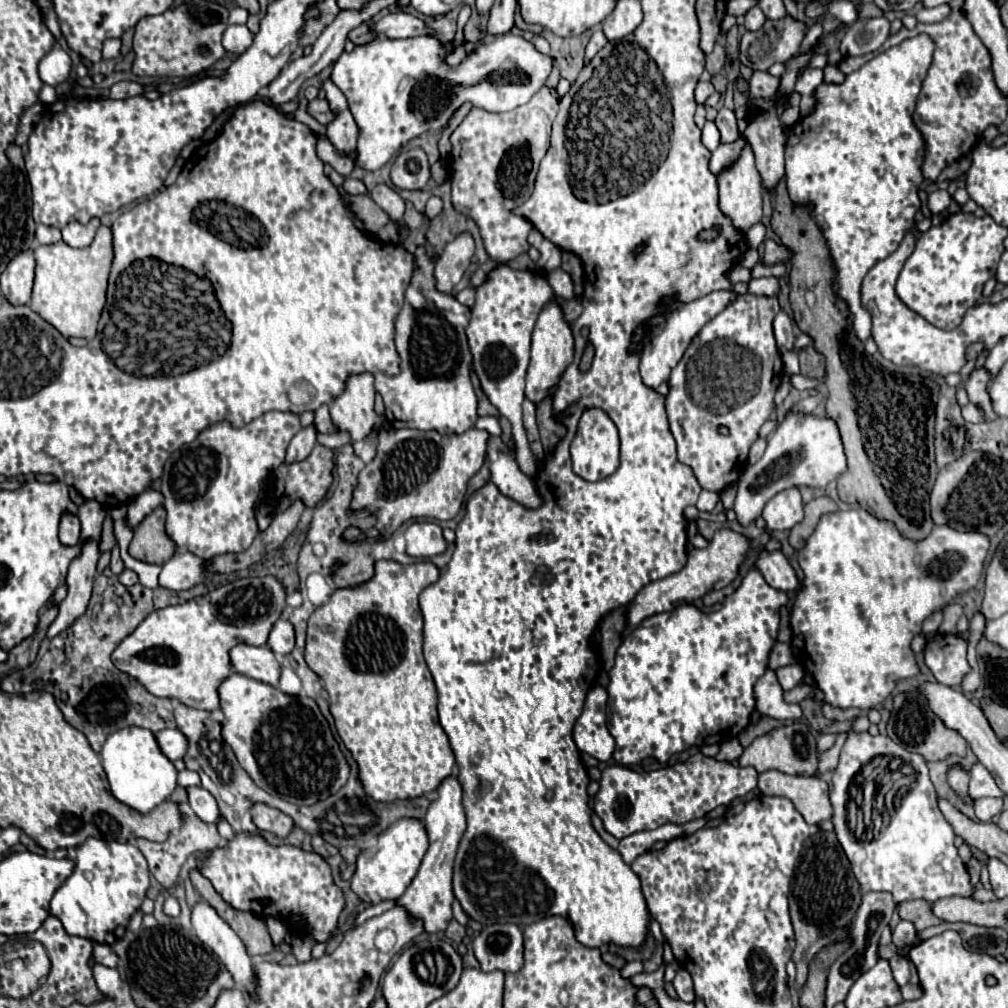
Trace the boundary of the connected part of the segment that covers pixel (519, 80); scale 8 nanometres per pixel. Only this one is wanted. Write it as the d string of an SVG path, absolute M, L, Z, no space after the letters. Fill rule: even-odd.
M512 33L474 47L458 65L450 67L446 57L454 47L456 43L442 43L434 35L410 39L376 37L338 57L330 79L346 95L360 129L356 147L358 167L376 171L408 141L426 133L442 133L450 117L466 101L496 113L512 111L544 85L552 69L548 55L538 53L530 41Z

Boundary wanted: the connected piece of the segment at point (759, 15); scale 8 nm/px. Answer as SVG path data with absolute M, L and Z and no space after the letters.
M756 5L756 7L752 7L746 15L744 15L744 27L748 29L748 31L758 31L758 27L762 27L762 23L766 21L766 17L764 17L764 13L762 13L762 9Z

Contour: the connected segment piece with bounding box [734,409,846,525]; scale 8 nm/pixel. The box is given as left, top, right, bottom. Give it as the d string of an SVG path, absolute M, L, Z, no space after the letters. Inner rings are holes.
M788 409L784 419L778 423L774 435L768 439L768 447L762 459L754 465L748 465L738 481L738 495L734 503L738 521L742 525L752 523L756 517L760 517L764 505L784 489L802 485L814 489L826 487L842 473L846 473L846 455L838 425L828 417L796 413L794 409Z

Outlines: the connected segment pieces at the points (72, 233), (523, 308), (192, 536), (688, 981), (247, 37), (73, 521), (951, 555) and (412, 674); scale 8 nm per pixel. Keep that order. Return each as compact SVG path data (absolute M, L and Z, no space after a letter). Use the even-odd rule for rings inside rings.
M90 219L86 225L80 225L78 221L74 223L68 223L64 229L62 229L62 237L64 237L64 243L68 243L70 247L88 247L96 235L96 229L100 227L100 221L98 219Z
M500 265L492 269L486 281L476 287L476 301L472 307L470 325L466 327L468 347L472 353L474 371L480 379L482 391L490 399L490 403L500 411L502 417L510 419L512 433L516 439L516 461L524 475L536 475L534 455L530 451L526 431L522 425L522 401L524 401L524 377L530 363L530 339L534 331L534 323L540 311L548 303L558 303L568 325L576 321L582 313L582 299L564 299L554 295L548 279L536 271L518 271L508 265Z
M268 411L240 429L224 421L216 423L192 443L180 447L166 461L160 487L166 509L166 535L176 547L186 547L206 561L224 553L246 551L258 533L255 509L260 487L270 471L282 465L286 447L298 431L298 415Z
M684 967L678 969L678 973L676 973L672 985L674 985L674 989L676 989L676 993L678 993L678 997L680 997L682 1001L687 1003L694 1001L694 985L692 985L692 977L690 977L690 973L688 973Z
M228 25L228 29L224 31L222 37L222 45L228 53L232 55L240 55L242 51L246 51L252 43L252 33L248 31L246 25Z
M64 515L60 521L60 543L62 545L76 545L80 541L80 521L76 515Z
M848 509L848 511L836 511L836 513L822 515L816 531L808 537L806 545L798 551L798 563L800 563L802 571L804 571L804 579L802 579L802 589L798 591L794 607L792 607L790 625L792 625L792 651L794 651L794 657L804 667L804 673L808 673L816 681L816 687L824 693L824 701L830 703L832 707L838 707L838 709L848 709L848 707L872 709L872 707L880 705L892 693L892 689L896 687L896 683L900 679L916 677L920 673L920 667L916 663L914 651L910 649L912 639L922 633L920 627L922 627L924 619L928 619L936 611L942 611L956 597L964 597L966 589L970 591L970 589L974 589L978 585L982 569L984 569L986 555L988 555L988 547L990 547L990 539L984 533L978 533L978 531L960 533L960 531L948 527L948 525L934 527L932 533L922 543L910 543L910 539L904 539L898 533L894 523L880 521L874 515L870 515L868 511L864 511L864 509Z
M376 561L374 575L358 587L334 589L330 599L318 607L308 621L304 659L322 679L330 695L330 713L346 749L358 763L358 779L374 801L412 799L430 793L454 769L454 753L436 713L436 687L422 655L424 617L418 595L436 583L440 571L430 561L400 565Z

